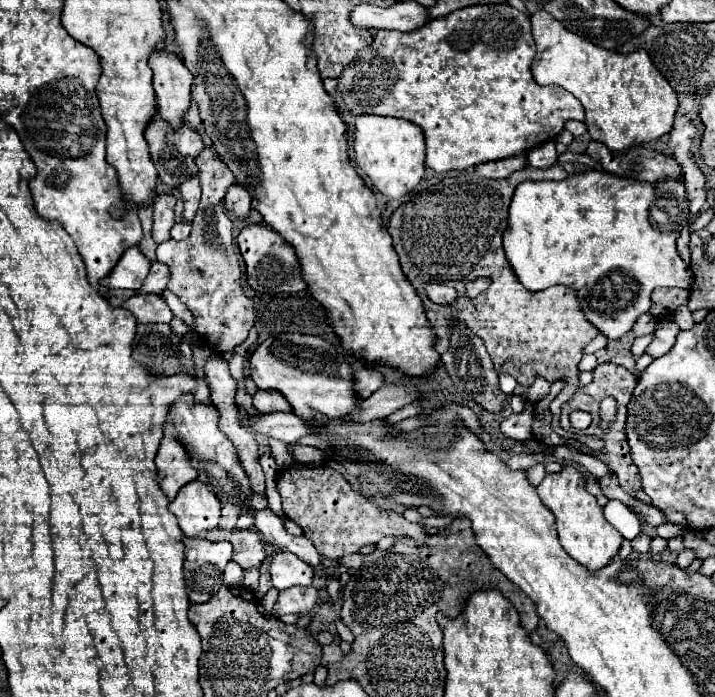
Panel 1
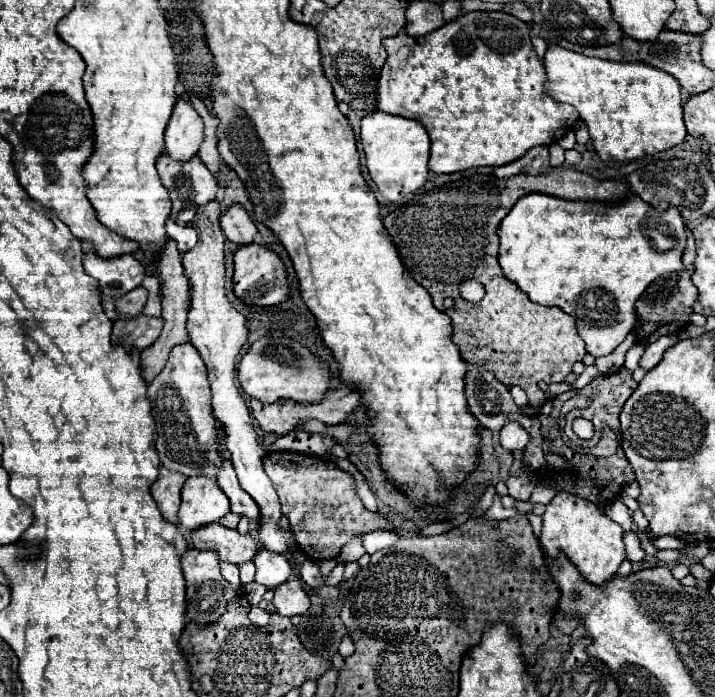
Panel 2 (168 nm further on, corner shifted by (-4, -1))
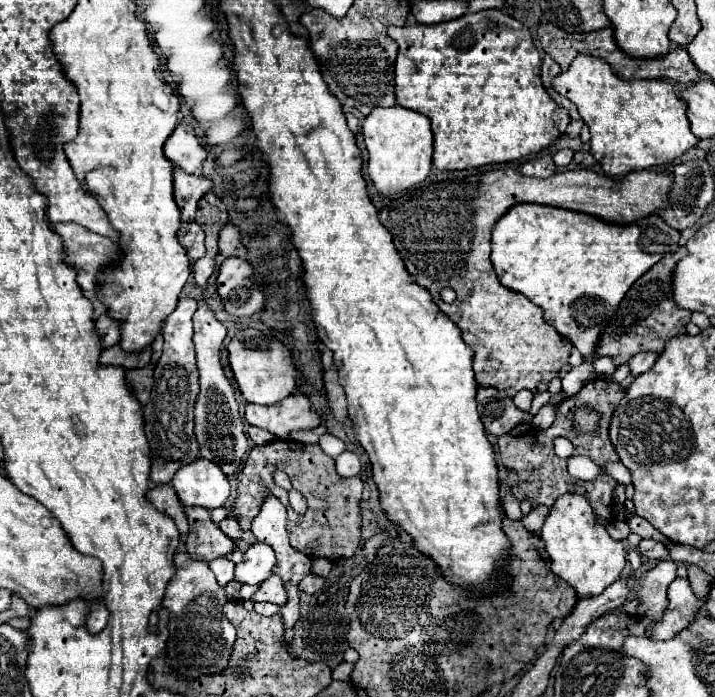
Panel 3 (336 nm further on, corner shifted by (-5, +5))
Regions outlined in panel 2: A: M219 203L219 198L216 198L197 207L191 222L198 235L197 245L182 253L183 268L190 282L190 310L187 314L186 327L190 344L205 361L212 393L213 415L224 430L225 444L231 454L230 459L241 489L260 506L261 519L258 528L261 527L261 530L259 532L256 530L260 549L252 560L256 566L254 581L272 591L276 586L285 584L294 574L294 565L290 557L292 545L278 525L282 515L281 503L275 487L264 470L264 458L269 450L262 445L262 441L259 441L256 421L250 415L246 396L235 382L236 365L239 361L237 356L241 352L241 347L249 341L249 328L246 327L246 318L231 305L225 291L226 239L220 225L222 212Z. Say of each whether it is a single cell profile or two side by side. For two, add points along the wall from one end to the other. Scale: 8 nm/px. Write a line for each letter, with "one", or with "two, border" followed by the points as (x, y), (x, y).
A: two, border (260, 547), (284, 553), (289, 557)

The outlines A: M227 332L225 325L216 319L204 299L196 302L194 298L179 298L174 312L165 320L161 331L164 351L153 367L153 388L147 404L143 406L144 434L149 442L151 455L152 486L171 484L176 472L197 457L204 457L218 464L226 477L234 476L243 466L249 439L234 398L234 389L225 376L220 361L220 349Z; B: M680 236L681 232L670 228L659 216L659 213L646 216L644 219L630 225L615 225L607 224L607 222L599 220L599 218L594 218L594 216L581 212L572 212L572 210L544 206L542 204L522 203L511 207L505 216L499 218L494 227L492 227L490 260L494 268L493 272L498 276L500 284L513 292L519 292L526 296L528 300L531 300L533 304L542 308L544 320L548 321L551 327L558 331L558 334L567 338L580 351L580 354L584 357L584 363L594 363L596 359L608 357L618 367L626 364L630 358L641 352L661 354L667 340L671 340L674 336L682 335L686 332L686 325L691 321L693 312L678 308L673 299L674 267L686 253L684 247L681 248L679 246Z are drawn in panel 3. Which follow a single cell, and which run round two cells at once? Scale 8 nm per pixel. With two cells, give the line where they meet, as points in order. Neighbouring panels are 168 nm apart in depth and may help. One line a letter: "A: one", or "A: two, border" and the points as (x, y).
A: two, border (197, 302), (192, 314), (192, 341), (198, 392), (193, 405), (192, 429), (199, 456)
B: two, border (680, 248), (664, 255), (625, 292), (601, 330), (593, 353), (584, 357)

